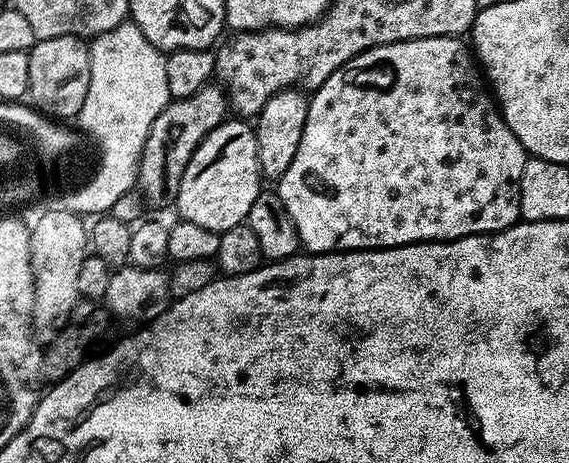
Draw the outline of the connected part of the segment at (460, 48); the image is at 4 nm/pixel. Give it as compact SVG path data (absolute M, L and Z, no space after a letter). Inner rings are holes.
M459 37L450 38L415 38L405 42L395 42L385 46L375 46L358 56L354 56L344 66L340 66L327 80L314 91L308 99L308 115L306 116L306 128L302 128L302 144L298 144L298 152L294 152L294 161L290 168L278 179L278 193L282 204L286 204L286 212L290 212L290 220L294 220L294 228L298 228L301 247L309 254L334 254L345 250L390 250L393 246L411 246L413 242L450 242L454 238L465 238L471 234L495 234L498 230L504 230L507 226L515 226L521 221L520 216L520 181L522 180L522 168L528 163L529 155L523 144L510 132L510 128L504 123L504 117L500 114L493 95L486 89L485 79L482 77L481 67L474 57L473 51L467 45L464 46Z

